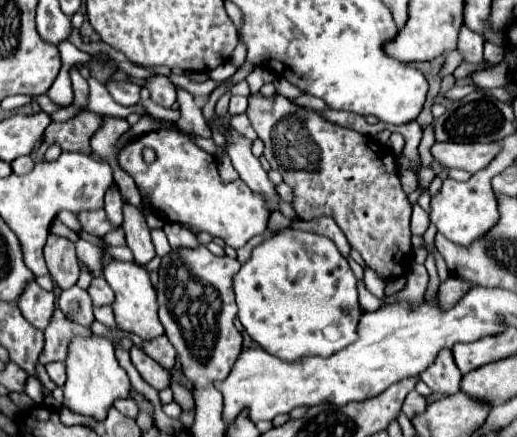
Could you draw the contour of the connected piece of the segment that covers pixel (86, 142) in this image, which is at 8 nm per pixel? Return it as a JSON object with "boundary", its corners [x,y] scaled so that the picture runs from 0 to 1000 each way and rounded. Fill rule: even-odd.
{"boundary":[[[159,252],[126,279],[103,277],[85,302],[85,325],[93,334],[116,330],[120,348],[159,348],[182,352],[174,320],[201,288],[201,265],[186,256]]]}

